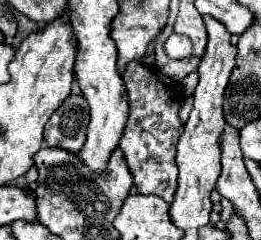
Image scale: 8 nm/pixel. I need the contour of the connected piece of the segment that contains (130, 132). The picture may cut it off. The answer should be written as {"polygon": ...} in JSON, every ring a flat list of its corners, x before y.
{"polygon":[[132,62,122,74,122,80,130,98,130,116,120,140,120,150,124,152,126,164,134,176,136,190,140,194,156,194,166,202,172,202,178,176,174,152,178,136,182,134,182,120,178,118,178,110,180,102,184,100,184,90,180,90,180,82,168,76,164,78,158,68,146,68,142,62]]}

